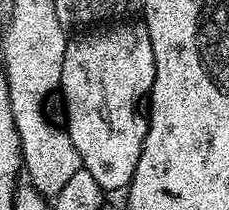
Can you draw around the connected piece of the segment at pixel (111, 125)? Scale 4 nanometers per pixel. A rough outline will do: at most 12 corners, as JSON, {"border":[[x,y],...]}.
{"border":[[145,23],[67,39],[61,99],[84,171],[129,189],[154,86]]}

